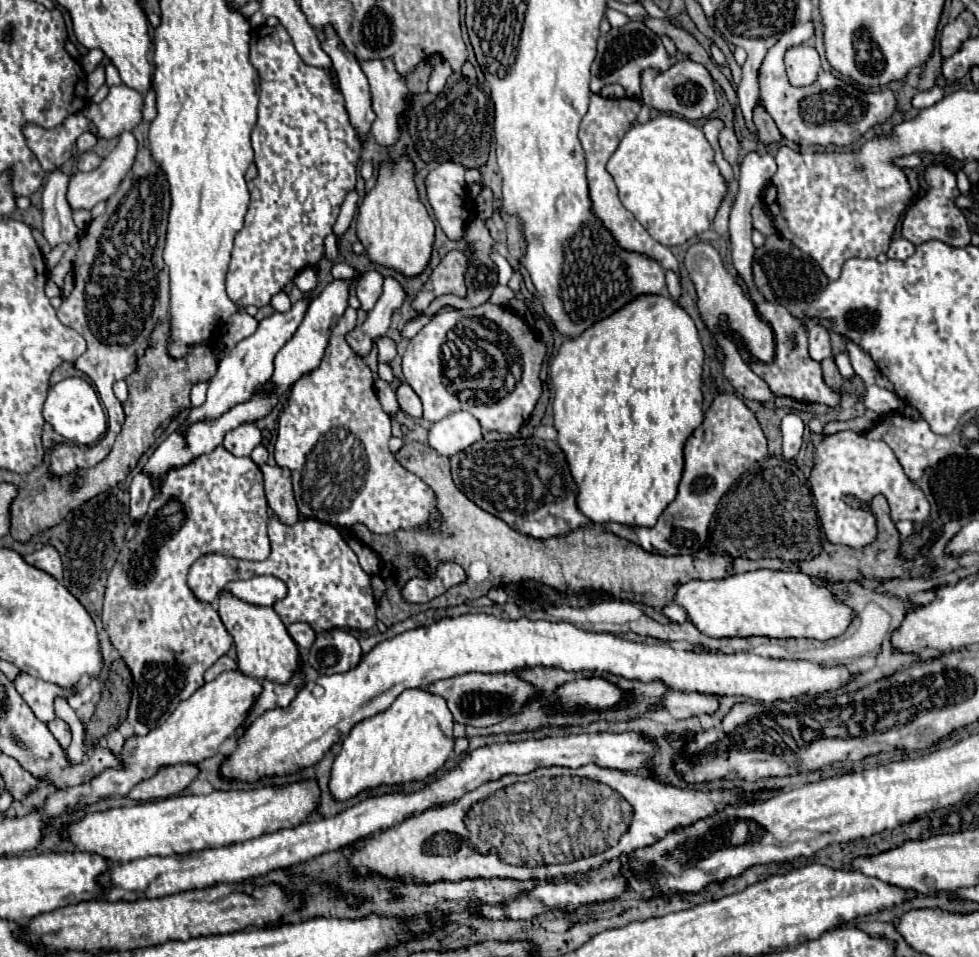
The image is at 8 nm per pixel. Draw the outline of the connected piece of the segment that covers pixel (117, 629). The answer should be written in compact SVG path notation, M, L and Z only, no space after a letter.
M218 446L212 452L198 456L192 464L166 474L162 496L150 502L146 516L138 524L136 536L120 548L118 560L106 582L102 622L112 646L128 664L134 678L128 722L138 736L158 728L174 712L178 702L192 696L204 684L204 672L224 656L234 642L212 604L200 602L190 592L186 584L188 568L200 556L210 552L242 560L266 560L270 556L266 524L268 502L260 468L250 458L238 458L224 446Z

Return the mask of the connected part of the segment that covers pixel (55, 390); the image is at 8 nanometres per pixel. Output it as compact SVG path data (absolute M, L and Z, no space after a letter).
M78 376L66 378L50 388L42 416L54 428L54 432L58 432L60 436L64 436L74 444L94 444L106 430L106 414L102 410L96 390L86 378Z

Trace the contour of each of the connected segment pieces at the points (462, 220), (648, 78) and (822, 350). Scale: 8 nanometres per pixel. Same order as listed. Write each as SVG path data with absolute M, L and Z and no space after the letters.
M444 162L438 168L430 170L426 180L426 198L434 210L434 216L450 240L460 240L464 226L474 216L474 210L466 210L468 190L464 180L464 166L454 162Z
M680 60L666 72L644 70L642 72L642 102L660 110L660 112L674 112L684 116L686 120L706 120L718 110L716 88L710 72L692 60Z
M812 324L808 332L808 352L810 358L816 362L822 362L824 358L832 356L830 350L830 334L822 324Z

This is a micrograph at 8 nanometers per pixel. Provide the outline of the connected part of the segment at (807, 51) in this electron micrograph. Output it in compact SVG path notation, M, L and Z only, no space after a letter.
M794 46L784 56L786 74L792 86L808 86L818 78L820 56L812 46Z

